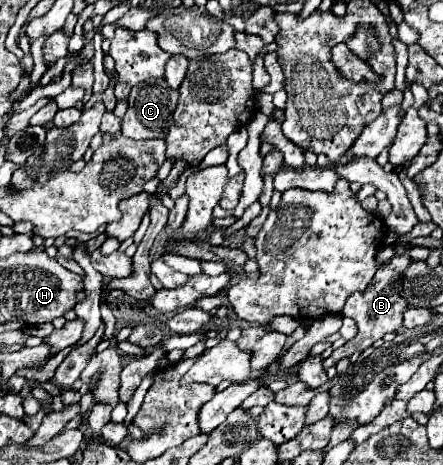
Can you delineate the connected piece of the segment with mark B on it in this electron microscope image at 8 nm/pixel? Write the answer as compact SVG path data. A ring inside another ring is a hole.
M407 245L407 249L405 249L405 253L403 255L393 255L391 257L391 261L389 263L383 263L379 269L377 269L377 273L375 273L375 277L373 277L373 281L369 283L369 287L361 293L361 297L357 297L357 301L347 301L345 303L345 307L343 307L343 315L347 315L347 317L353 317L355 319L355 323L357 323L357 327L359 327L359 331L357 331L357 335L351 339L351 341L347 341L343 347L339 347L339 349L335 349L333 353L331 353L331 357L327 357L325 361L323 361L323 367L325 369L329 369L329 367L333 367L339 359L343 359L343 357L351 357L355 351L365 351L367 347L371 347L377 339L381 339L385 333L391 333L391 331L397 331L401 325L403 325L403 311L409 307L407 303L405 303L405 297L401 295L401 273L405 271L405 267L409 267L409 263L413 261L411 259L411 249L413 249L415 245Z

